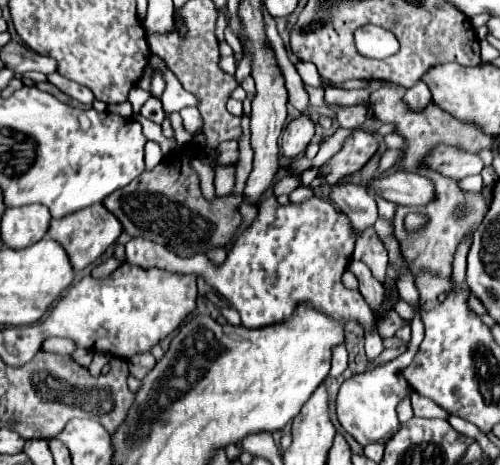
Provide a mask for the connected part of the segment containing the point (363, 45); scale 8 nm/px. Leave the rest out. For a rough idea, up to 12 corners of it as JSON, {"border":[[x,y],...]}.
{"border":[[376,25],[354,33],[358,53],[386,59],[400,49],[390,31]]}

